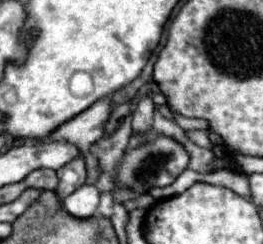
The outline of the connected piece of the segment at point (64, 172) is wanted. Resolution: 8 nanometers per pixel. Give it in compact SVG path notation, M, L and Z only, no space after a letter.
M79 155L73 161L69 161L67 165L63 165L57 171L57 177L59 177L57 197L63 199L69 193L73 193L77 187L81 187L85 183L85 175L87 173L85 173L85 159L83 159L83 155Z

